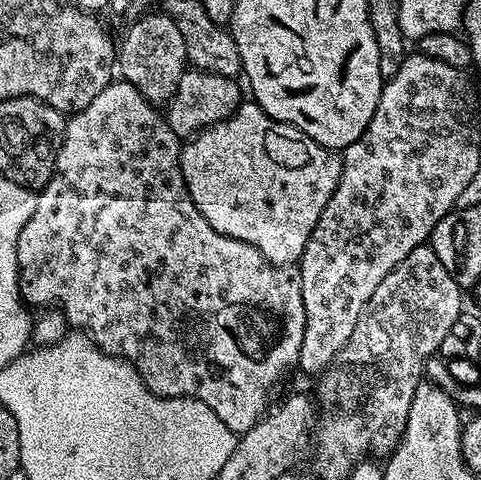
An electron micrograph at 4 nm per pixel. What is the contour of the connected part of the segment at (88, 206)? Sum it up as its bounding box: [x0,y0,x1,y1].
[16,78,306,434]

